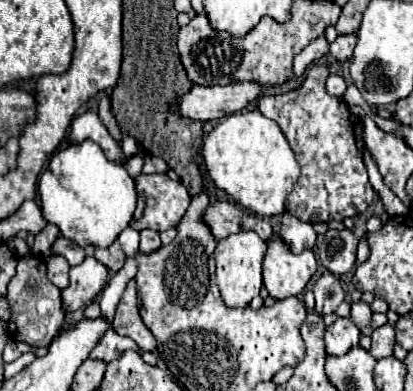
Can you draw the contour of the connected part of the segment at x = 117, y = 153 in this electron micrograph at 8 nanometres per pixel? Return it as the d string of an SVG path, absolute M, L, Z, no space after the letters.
M85 111L85 113L81 113L81 115L77 115L77 117L73 119L69 139L71 139L73 143L81 143L81 141L85 141L85 139L95 141L95 143L103 149L103 153L105 153L105 157L107 157L109 161L125 163L125 159L127 159L127 157L123 155L121 147L119 147L119 145L115 143L115 139L109 135L107 127L101 123L99 115L93 113L93 111Z

